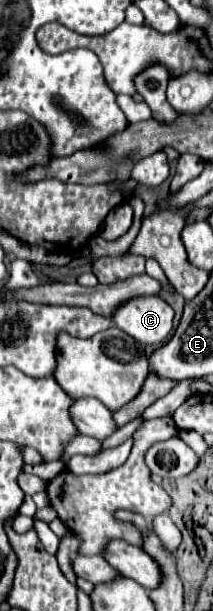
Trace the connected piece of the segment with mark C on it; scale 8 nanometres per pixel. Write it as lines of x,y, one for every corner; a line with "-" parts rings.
137,297
117,309
115,325
141,345
163,345
173,329
173,309
159,297

